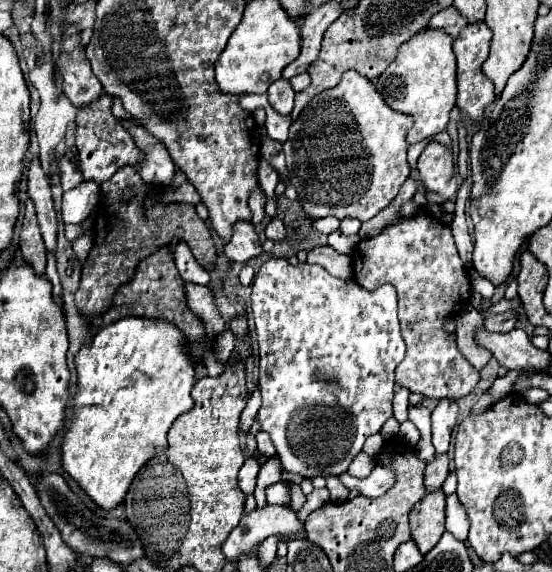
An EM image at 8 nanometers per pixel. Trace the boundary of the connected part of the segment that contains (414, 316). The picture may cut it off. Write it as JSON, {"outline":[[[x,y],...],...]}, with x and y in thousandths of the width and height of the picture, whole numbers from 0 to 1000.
{"outline":[[[757,369],[746,379],[717,383],[685,411],[652,421],[638,453],[641,488],[656,502],[678,509],[707,495],[721,512],[721,554],[736,596],[736,624],[717,642],[717,670],[746,687],[786,698],[833,698],[848,691],[870,666],[870,652],[830,614],[826,589],[801,575],[804,561],[833,547],[855,519],[844,467],[822,428],[819,397],[790,386],[775,369]]]}

